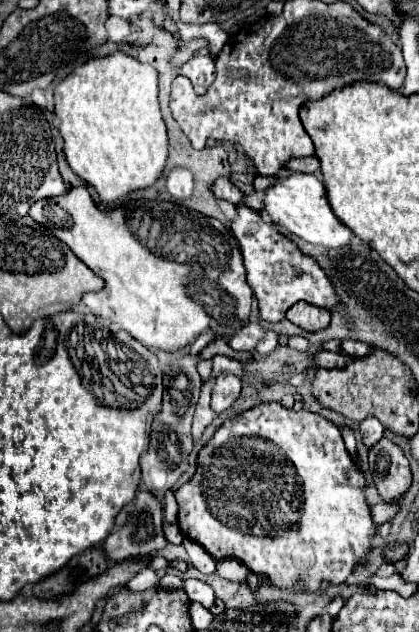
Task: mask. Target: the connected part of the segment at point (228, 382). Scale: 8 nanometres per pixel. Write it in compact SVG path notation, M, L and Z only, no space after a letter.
M219 373L215 377L215 387L211 393L211 409L215 413L223 413L225 409L229 409L241 395L243 383L239 381L237 375L233 373Z

